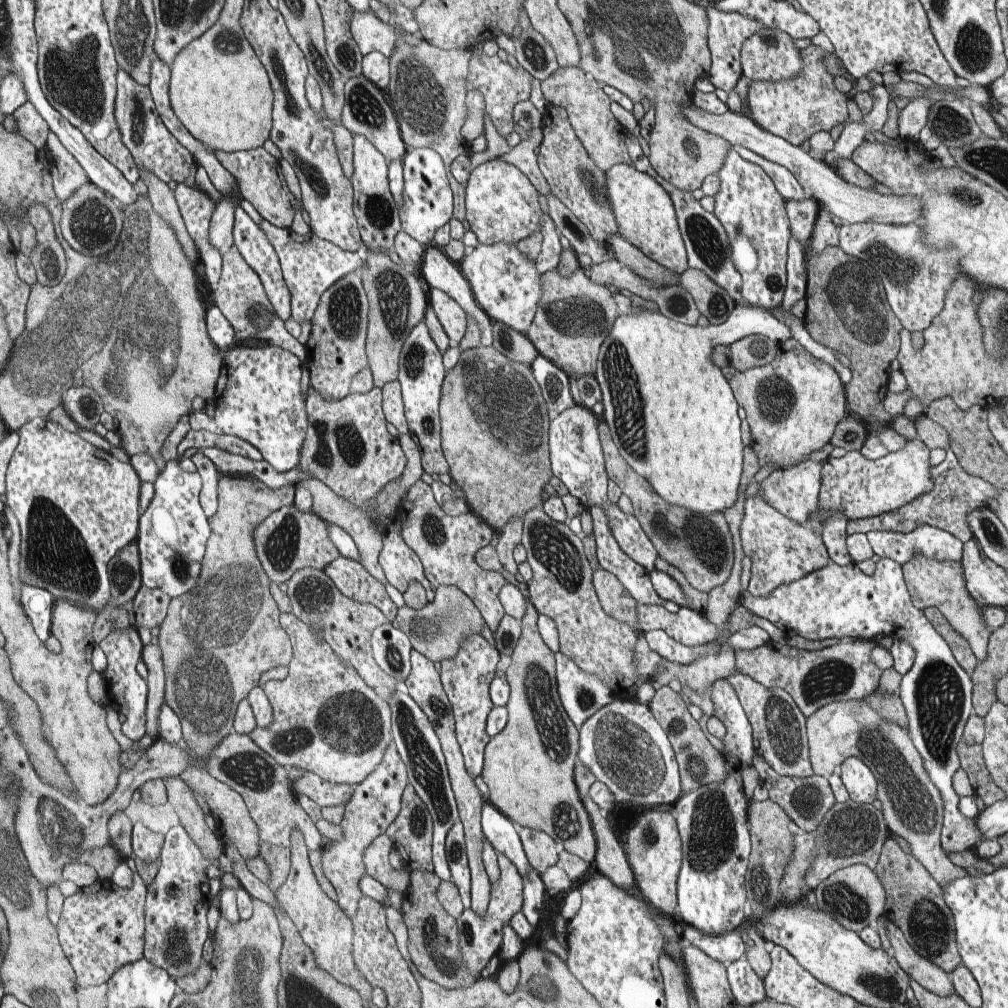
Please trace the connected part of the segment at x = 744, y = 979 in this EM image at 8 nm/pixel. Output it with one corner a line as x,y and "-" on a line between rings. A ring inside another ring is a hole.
746,958
731,962
727,968
729,984
733,989
736,1004
750,1006
766,998
764,980
754,972

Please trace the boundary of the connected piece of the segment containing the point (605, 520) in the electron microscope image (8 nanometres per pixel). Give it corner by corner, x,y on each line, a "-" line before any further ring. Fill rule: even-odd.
596,505
589,508
591,517
593,518
593,537
597,544
597,561
602,569
608,572
614,573
614,576
618,577
618,580
629,590
630,594
634,596
637,603
641,605
662,605
666,607
671,613
675,613
681,610
681,608
673,602
664,600
654,588
651,576
648,576
648,572
644,570
641,564
638,564
632,557
628,556
618,544
618,540
615,539
613,528
611,528
609,516
604,507

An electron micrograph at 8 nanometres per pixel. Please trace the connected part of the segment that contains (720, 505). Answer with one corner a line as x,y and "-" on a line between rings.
736,304
733,313
724,324
721,325
685,325
684,323
675,321
662,314
660,311
648,311
641,307
638,312
619,314
608,333
606,340
599,348
599,356
597,358
597,369
594,374
596,380
600,380
600,388
604,394
604,414
602,418
608,422
608,428
612,430
611,435
616,443
622,458
638,473
643,476
653,487
654,490
670,505
692,509
694,512
713,513
723,512
726,508
731,507
737,502
737,498
741,494
741,475
742,472
742,440
740,440
740,418
738,418
738,400
733,392
732,384
727,380
723,370
720,370
714,362
712,362
712,352
714,352
714,338
710,334
716,334
714,338
720,340
720,344
730,345
738,339
747,337
748,335
764,335
771,338
775,343
783,345
791,338
788,325
776,319
771,311
756,305
741,306

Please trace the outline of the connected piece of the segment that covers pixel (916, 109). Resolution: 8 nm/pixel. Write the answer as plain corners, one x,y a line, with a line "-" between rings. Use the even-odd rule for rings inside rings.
913,98
904,109
900,110
897,123
901,140
918,142
920,131
928,122
931,104
930,99

